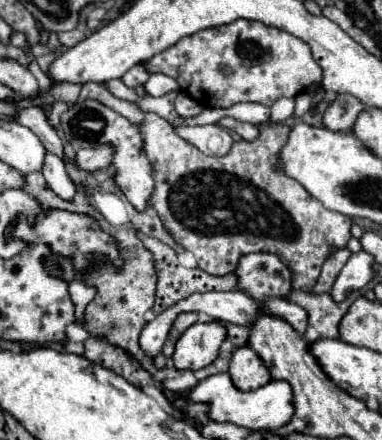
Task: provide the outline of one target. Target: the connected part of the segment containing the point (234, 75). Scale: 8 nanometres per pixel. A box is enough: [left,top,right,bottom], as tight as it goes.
[143,19,321,107]

